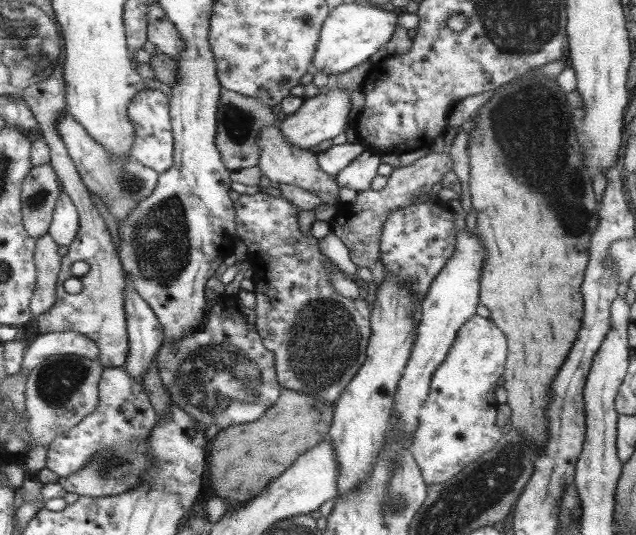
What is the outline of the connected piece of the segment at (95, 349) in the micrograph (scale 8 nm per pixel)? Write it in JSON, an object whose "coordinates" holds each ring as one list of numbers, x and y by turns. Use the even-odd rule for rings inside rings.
{"coordinates":[[74,330,48,332,24,347,23,365,18,375,28,376,44,360,56,355,74,355,99,362,99,347,80,332]]}

